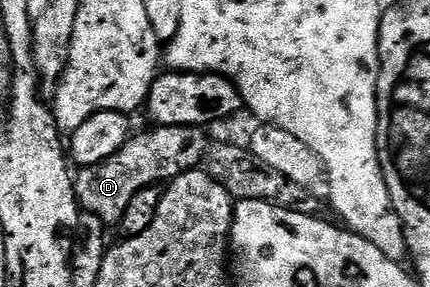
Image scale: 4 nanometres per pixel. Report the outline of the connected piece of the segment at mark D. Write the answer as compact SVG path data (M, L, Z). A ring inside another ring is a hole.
M154 126L152 130L145 131L142 135L134 134L115 154L107 157L107 161L103 161L99 165L82 167L76 172L77 202L88 214L99 217L107 225L120 224L127 204L130 203L131 197L135 197L135 193L139 193L139 189L172 181L183 173L198 170L206 162L211 146L211 139L205 136L206 128Z

